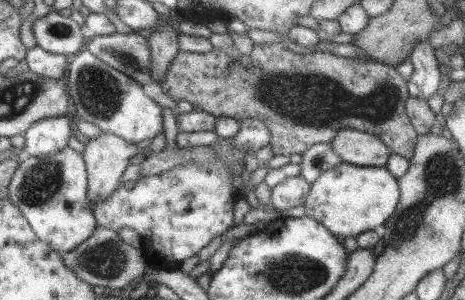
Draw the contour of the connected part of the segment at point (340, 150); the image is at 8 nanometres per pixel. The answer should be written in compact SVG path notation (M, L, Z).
M339 129L330 143L341 161L352 165L382 167L391 154L379 137L355 129Z

